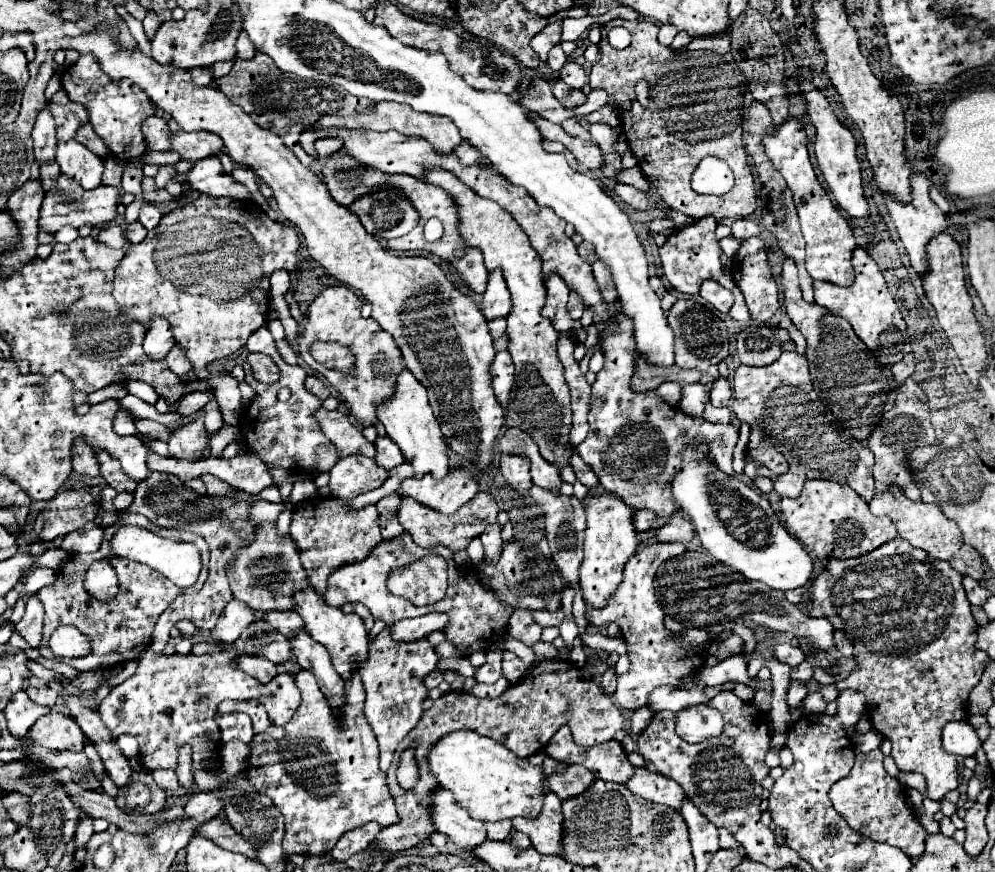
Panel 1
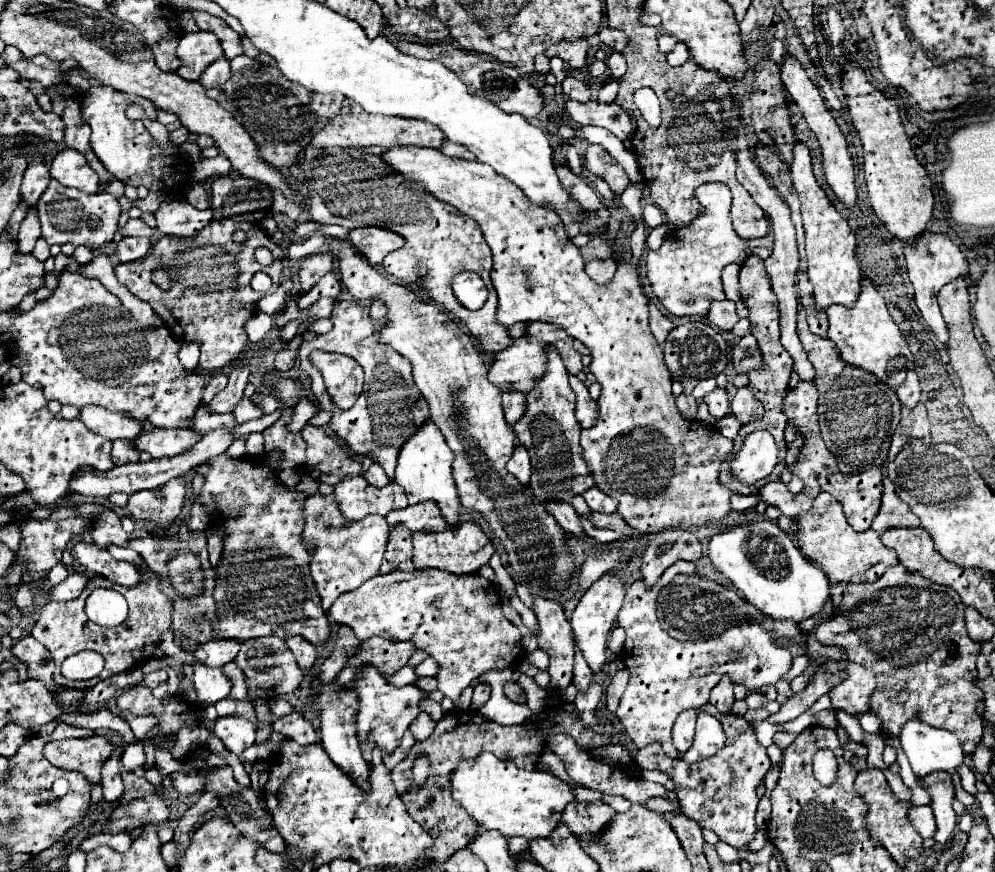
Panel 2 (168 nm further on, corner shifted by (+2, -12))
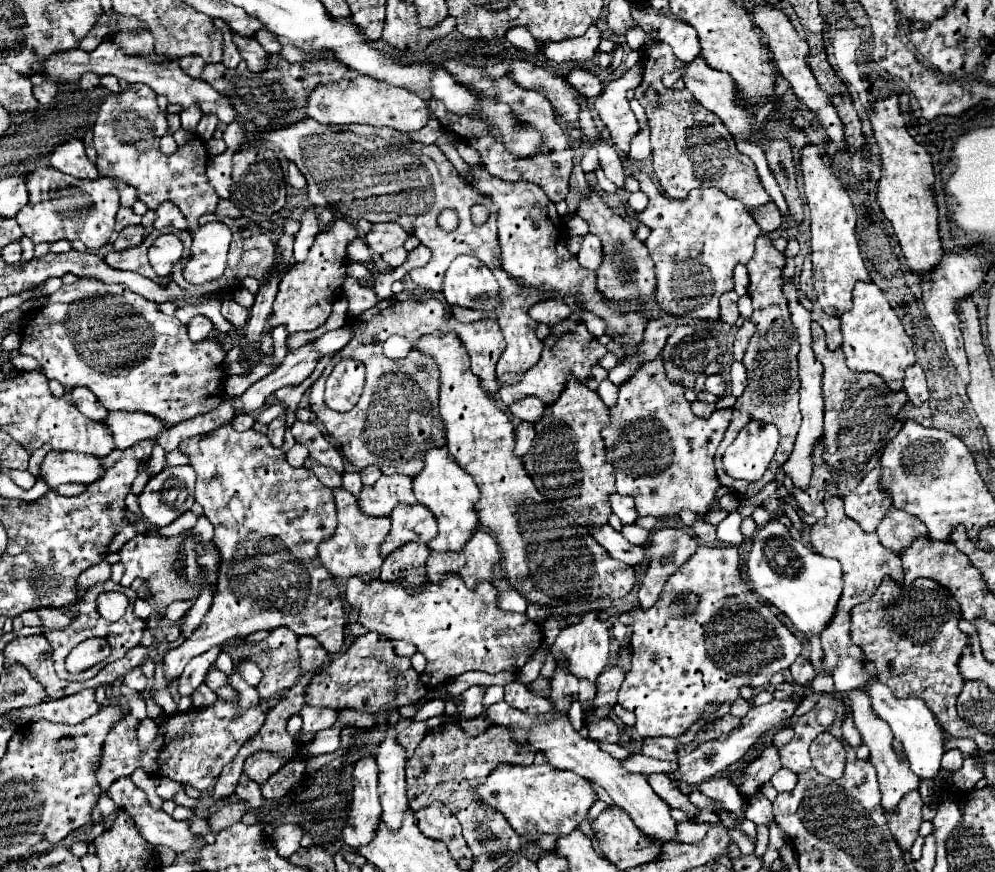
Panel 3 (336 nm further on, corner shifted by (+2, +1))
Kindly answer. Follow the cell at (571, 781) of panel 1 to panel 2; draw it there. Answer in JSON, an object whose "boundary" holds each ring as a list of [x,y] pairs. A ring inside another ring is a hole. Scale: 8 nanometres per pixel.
{"boundary":[[[574,801],[562,813],[562,821],[570,827],[574,835],[578,837],[592,835],[590,839],[594,839],[594,833],[600,833],[612,817],[614,817],[614,809],[604,801],[594,801],[594,803]]]}

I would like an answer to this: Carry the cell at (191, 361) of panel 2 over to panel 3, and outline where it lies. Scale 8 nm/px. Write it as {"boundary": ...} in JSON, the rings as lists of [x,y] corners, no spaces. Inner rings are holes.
{"boundary":[[[196,314],[188,322],[188,334],[190,334],[190,340],[192,342],[200,342],[200,340],[208,338],[210,332],[212,332],[212,322],[210,322],[210,318],[206,318],[202,314]]]}

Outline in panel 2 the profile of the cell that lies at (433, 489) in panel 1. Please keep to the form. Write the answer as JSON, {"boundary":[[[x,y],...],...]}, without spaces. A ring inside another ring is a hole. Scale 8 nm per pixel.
{"boundary":[[[430,501],[390,511],[390,515],[386,515],[386,521],[388,525],[404,523],[410,531],[428,531],[428,533],[446,531],[446,519],[442,519],[438,505]]]}

